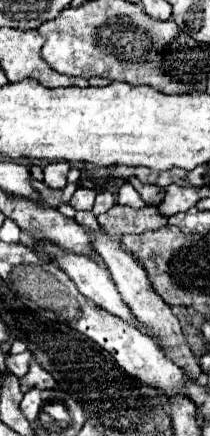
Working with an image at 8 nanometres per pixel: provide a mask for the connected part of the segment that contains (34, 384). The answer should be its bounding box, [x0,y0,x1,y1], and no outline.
[20,360,58,390]

